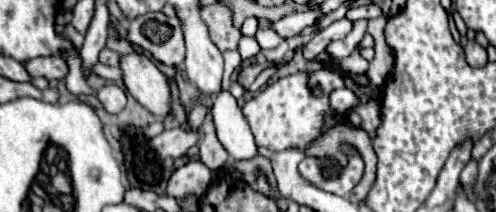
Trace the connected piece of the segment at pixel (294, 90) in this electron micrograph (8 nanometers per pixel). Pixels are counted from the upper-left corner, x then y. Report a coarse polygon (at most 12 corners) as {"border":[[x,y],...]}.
{"border":[[308,72],[242,108],[258,146],[306,150],[346,114],[314,96]]}

